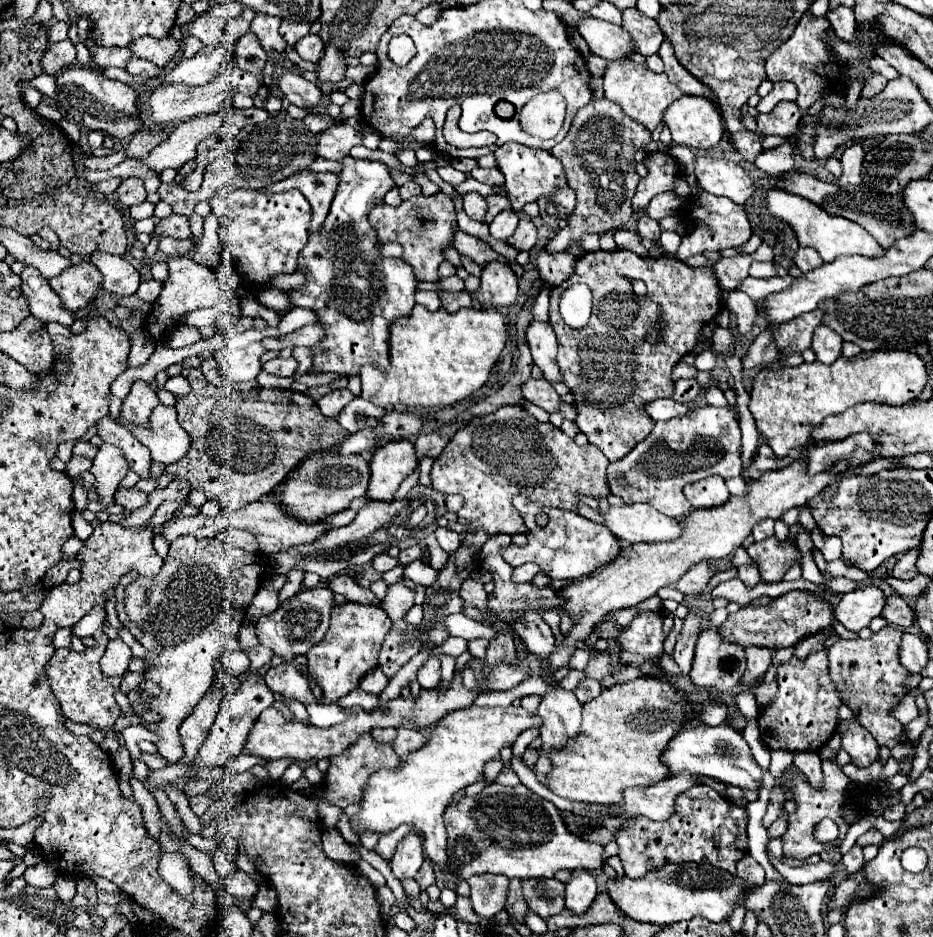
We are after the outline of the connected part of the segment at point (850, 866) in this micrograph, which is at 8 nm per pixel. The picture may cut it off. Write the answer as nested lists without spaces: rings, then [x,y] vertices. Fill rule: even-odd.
[[[854,846],[848,854],[842,856],[842,862],[846,866],[846,872],[848,874],[854,874],[854,872],[860,872],[862,866],[864,866],[864,856],[862,856],[862,848]]]

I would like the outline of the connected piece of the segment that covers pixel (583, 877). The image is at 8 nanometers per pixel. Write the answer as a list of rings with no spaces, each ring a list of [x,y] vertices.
[[[572,872],[572,880],[566,884],[566,908],[576,916],[582,916],[596,898],[596,880],[590,872]]]

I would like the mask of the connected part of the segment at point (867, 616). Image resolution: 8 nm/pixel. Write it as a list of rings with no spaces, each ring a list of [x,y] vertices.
[[[866,586],[862,590],[854,590],[842,596],[840,604],[834,608],[834,616],[840,624],[844,624],[850,632],[860,632],[870,626],[870,620],[882,614],[888,596],[876,588]]]

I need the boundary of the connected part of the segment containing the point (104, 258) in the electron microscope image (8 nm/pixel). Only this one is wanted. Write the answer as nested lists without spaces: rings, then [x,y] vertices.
[[[94,252],[90,262],[102,272],[104,290],[118,294],[118,296],[128,296],[138,290],[140,276],[134,270],[134,266],[130,262],[126,262],[124,258],[112,256],[106,252]]]

